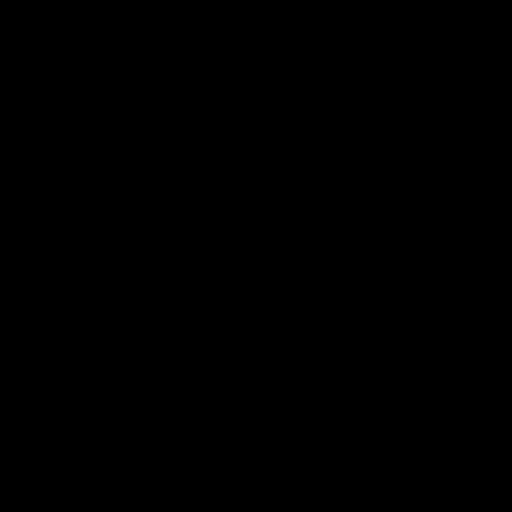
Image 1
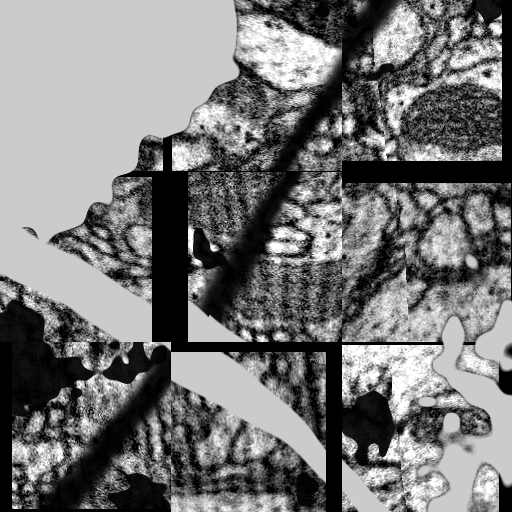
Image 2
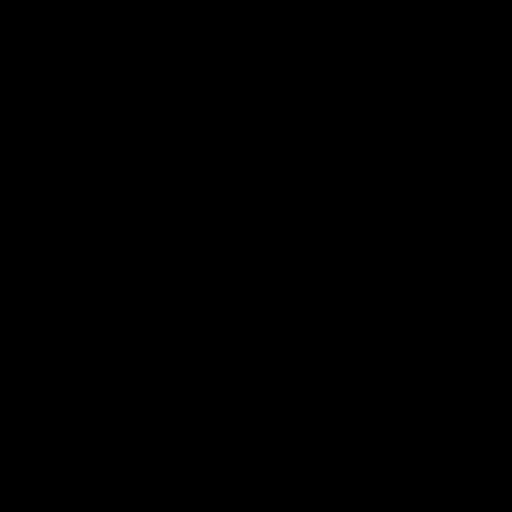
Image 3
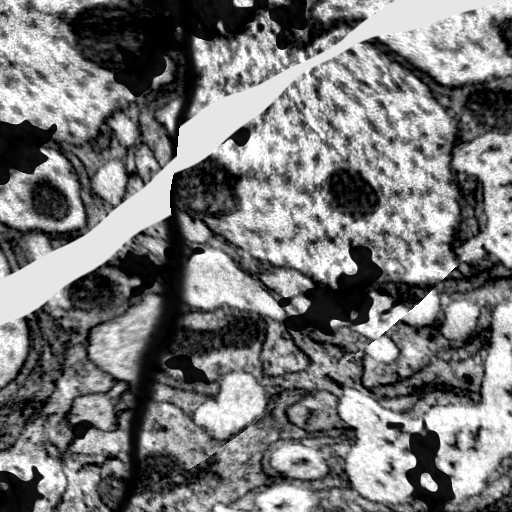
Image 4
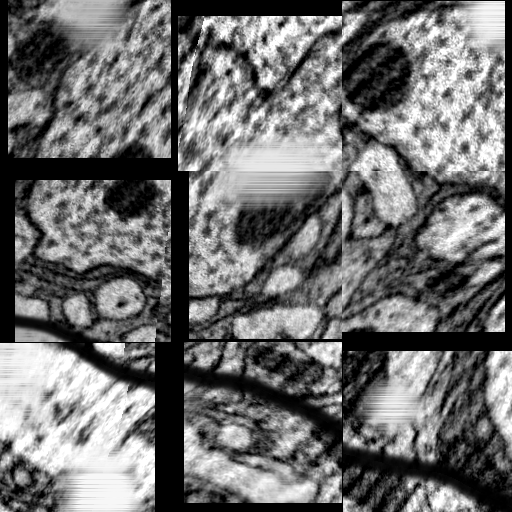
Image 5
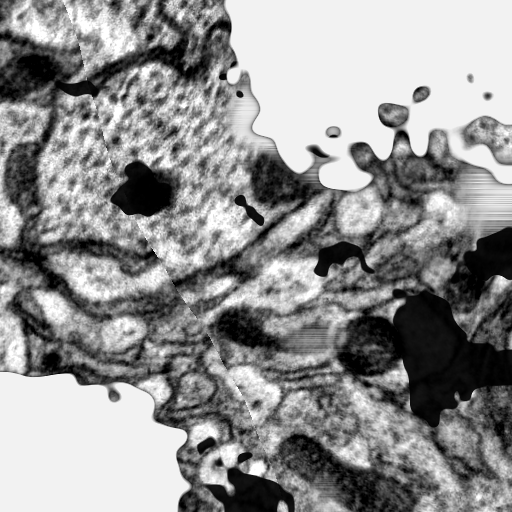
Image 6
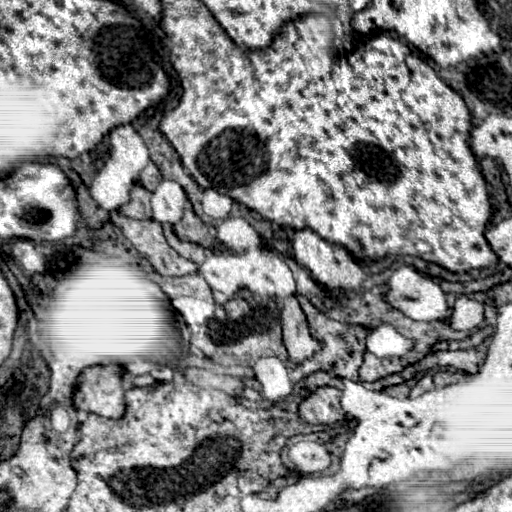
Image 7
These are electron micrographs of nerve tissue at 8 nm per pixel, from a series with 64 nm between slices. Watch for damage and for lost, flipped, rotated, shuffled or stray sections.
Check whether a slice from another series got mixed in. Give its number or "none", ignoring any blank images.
2

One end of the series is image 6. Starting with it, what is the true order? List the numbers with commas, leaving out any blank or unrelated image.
6, 4, 7, 5

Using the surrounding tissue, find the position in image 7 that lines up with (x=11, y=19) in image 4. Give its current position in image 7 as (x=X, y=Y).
(x=36, y=39)

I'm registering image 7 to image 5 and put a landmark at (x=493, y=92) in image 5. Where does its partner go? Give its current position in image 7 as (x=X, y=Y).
(x=9, y=68)

